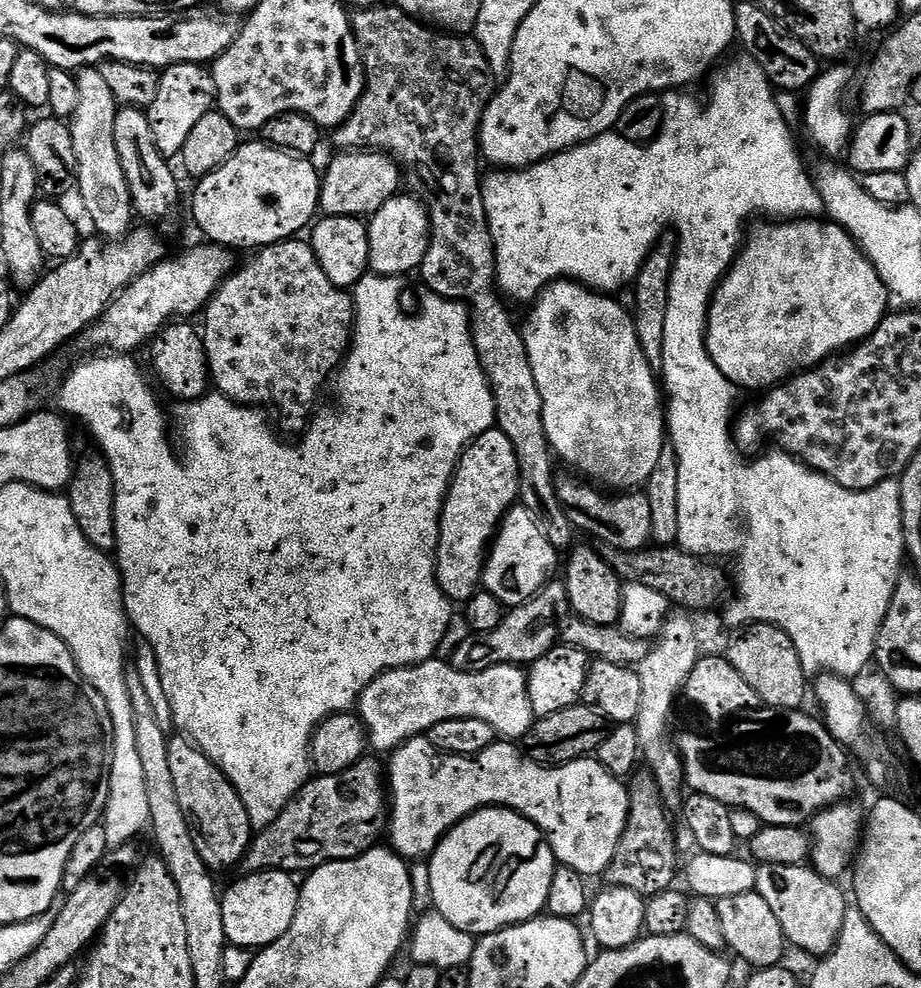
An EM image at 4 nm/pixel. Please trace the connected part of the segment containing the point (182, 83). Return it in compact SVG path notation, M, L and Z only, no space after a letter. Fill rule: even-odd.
M175 64L160 72L158 98L146 109L150 118L150 130L154 130L154 142L158 142L158 150L169 158L179 157L186 146L186 138L194 131L194 126L205 114L213 111L216 103L216 87L211 71L202 64Z

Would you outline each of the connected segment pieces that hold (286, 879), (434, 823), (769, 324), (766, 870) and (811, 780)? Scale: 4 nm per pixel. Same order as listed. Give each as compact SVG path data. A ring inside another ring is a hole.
M269 870L253 872L239 877L233 888L223 889L222 926L226 926L229 945L236 948L256 948L263 950L271 946L290 926L300 905L300 888L287 872Z
M415 736L387 757L386 787L390 793L386 836L392 839L392 851L409 862L431 857L443 836L473 812L481 808L510 808L540 828L563 867L578 870L578 874L585 878L593 878L599 872L600 875L607 873L628 825L628 788L625 781L611 776L599 760L585 758L569 764L545 766L537 764L512 742L491 744L485 752L470 757L442 753L424 736Z
M819 219L779 224L764 222L761 224L764 224L761 228L756 228L753 232L751 229L750 235L741 247L735 263L732 264L732 267L729 268L723 280L721 280L717 292L712 296L708 316L708 339L706 341L708 353L714 358L714 364L718 366L718 370L722 370L722 374L726 374L726 378L730 378L732 384L740 390L744 390L744 388L771 390L777 384L783 384L785 380L807 372L811 368L816 368L825 360L835 357L845 350L855 348L870 334L874 334L874 330L878 330L878 326L890 312L890 307L888 308L888 304L890 305L888 287L882 282L878 270L869 262L863 250L858 247L856 240L839 224L821 222Z
M762 864L756 869L756 892L762 894L770 910L774 910L784 931L785 941L815 958L827 956L836 947L842 934L850 900L844 897L840 886L837 881L827 880L815 868L803 864Z
M761 706L743 713L738 722L729 723L725 732L716 732L713 736L679 737L678 747L687 787L692 787L691 791L695 794L718 798L718 802L727 804L731 809L741 808L750 810L750 814L758 814L764 826L773 824L794 828L807 825L819 812L847 797L844 795L852 788L852 776L848 773L849 753L844 745L830 735L823 719L816 717L815 720L806 713L804 710Z

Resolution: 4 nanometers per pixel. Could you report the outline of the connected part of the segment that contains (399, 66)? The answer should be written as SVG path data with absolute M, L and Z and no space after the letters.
M395 6L361 8L353 11L351 17L354 38L364 63L364 93L348 121L335 129L337 149L375 150L402 162L402 176L407 191L419 198L428 209L428 219L432 225L426 258L420 263L418 276L442 298L458 300L470 306L476 347L480 349L484 373L496 394L495 427L500 428L502 434L510 438L510 442L514 442L514 450L518 454L520 496L538 517L550 543L557 550L571 549L574 544L572 539L578 532L571 515L560 505L556 493L557 477L552 476L554 453L546 438L542 394L538 394L538 382L534 382L534 370L530 370L530 358L526 354L521 325L516 325L511 314L504 309L505 301L498 291L496 279L496 241L490 234L480 172L480 123L494 95L490 62L486 62L482 46L471 35L437 30L406 15Z

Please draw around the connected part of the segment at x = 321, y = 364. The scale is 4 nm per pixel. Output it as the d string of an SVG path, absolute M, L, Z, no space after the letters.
M293 238L284 240L281 244L270 244L255 253L256 256L248 265L237 267L232 275L220 285L220 289L208 301L203 309L204 328L202 324L202 335L204 337L204 349L208 355L208 371L211 383L219 395L227 396L229 400L236 401L241 406L255 406L260 410L276 408L276 416L280 424L288 432L303 433L307 429L318 405L321 403L320 391L328 384L328 379L337 375L338 369L343 365L349 348L352 347L352 338L356 331L356 302L351 291L334 286L322 266L318 266L318 258L314 254L311 243L304 238Z

